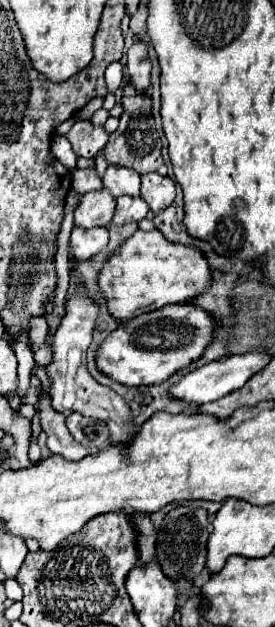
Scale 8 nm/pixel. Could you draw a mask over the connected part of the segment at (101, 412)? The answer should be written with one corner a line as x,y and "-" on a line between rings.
79,283
73,291
73,295
65,301
65,315
61,317
59,327
55,329
55,333
47,333
47,339
51,341
51,349
53,349
53,359
51,363
45,367
47,369
47,377
51,379
51,387
49,387
49,395
53,399
53,407
57,411
61,411
63,415
69,415
71,411
79,411
83,415
95,417
99,421
105,421
109,425
109,441
111,443
121,443
127,441
135,429
131,423
131,411
127,407
127,403
109,387
99,385
91,373
87,371
87,349
93,341
93,329
99,317
99,303
95,303
83,283

